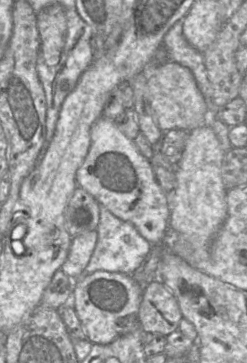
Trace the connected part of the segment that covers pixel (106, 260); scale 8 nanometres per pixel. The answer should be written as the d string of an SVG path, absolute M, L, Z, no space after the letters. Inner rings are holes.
M100 205L97 235L93 254L80 279L97 271L114 272L131 276L151 250L151 244L139 234L132 224L117 218L102 205Z

